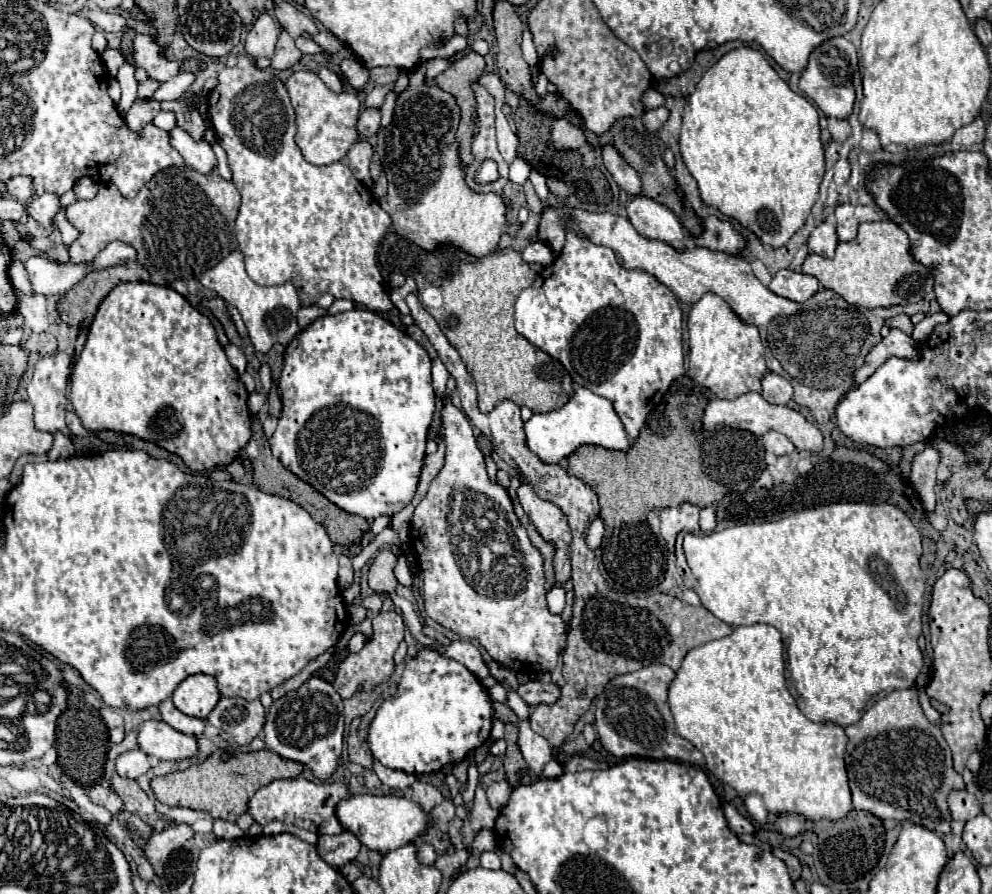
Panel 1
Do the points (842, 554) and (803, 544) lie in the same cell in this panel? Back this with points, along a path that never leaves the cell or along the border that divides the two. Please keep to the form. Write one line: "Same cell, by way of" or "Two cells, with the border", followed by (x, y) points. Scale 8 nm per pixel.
Same cell, by way of (823, 552)

